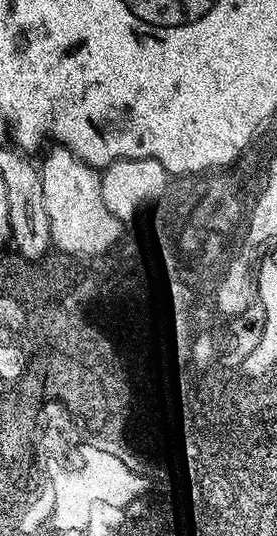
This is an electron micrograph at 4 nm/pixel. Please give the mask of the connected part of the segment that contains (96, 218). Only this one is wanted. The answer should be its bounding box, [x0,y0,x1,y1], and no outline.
[40,144,125,255]

